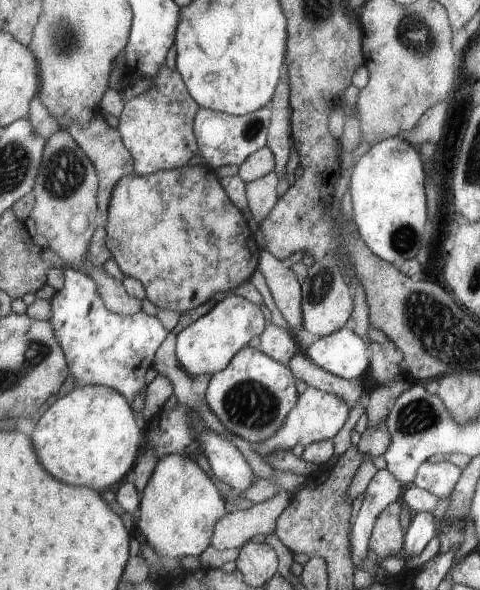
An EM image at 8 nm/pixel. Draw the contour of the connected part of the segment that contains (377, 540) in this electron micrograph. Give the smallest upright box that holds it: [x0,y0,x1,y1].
[369,501,406,559]

